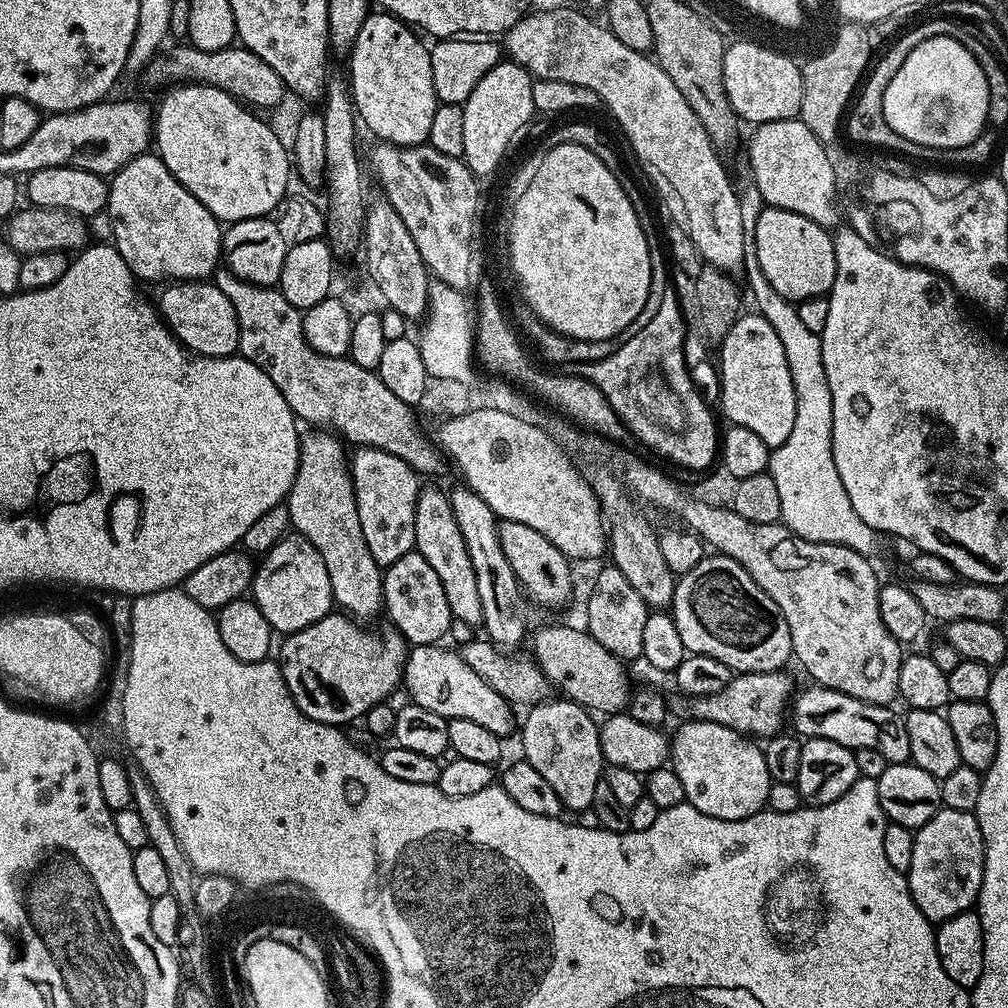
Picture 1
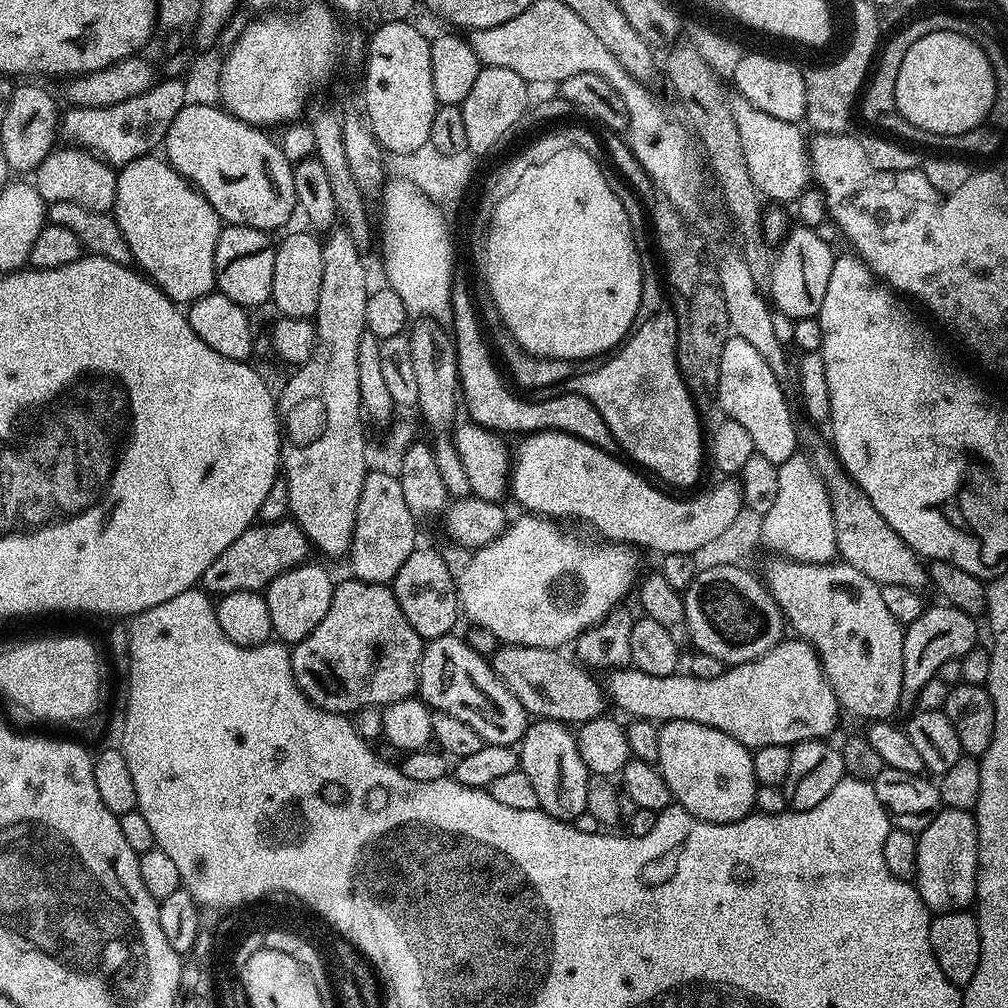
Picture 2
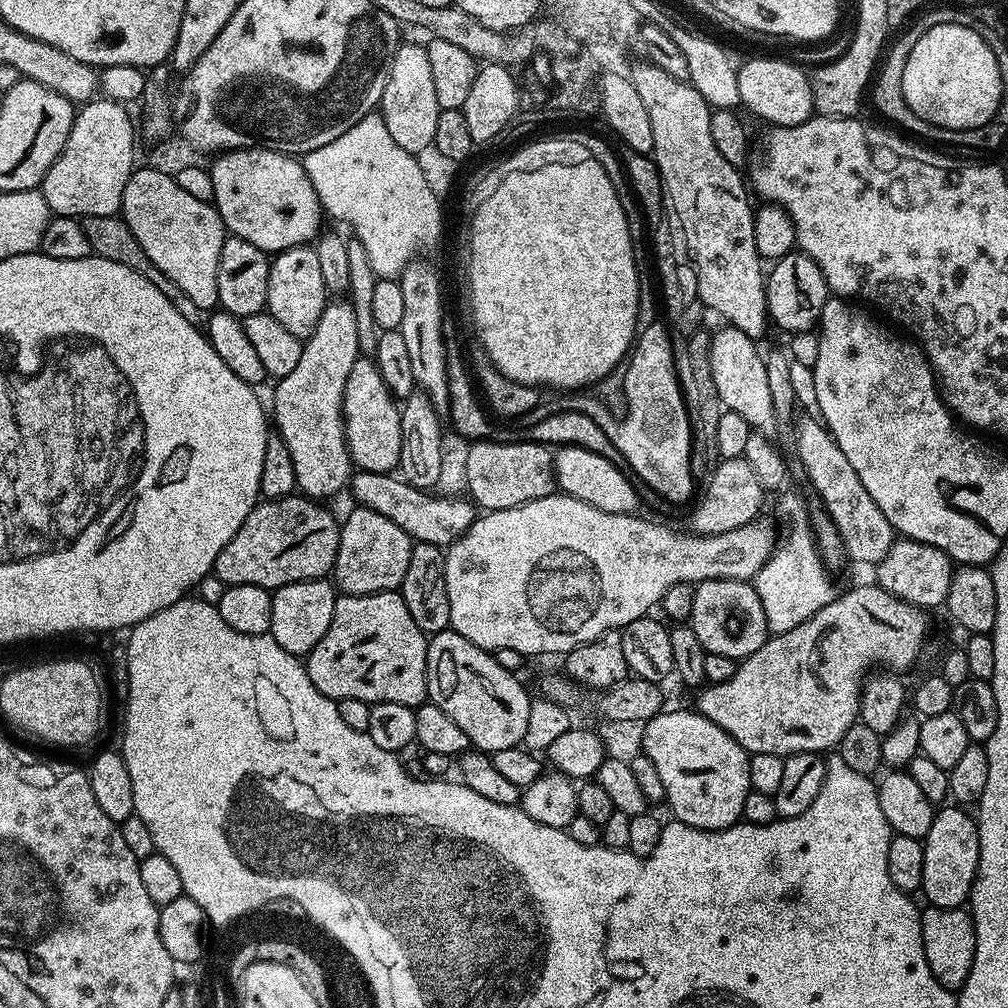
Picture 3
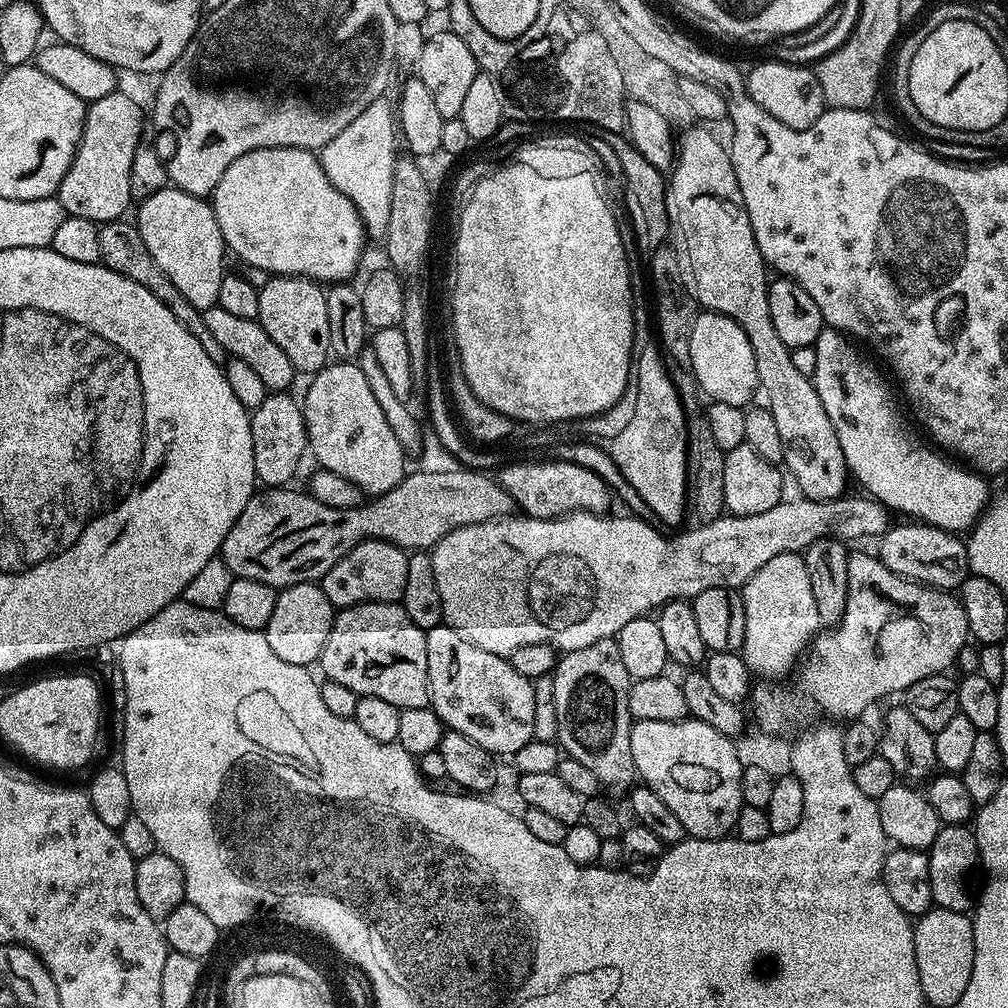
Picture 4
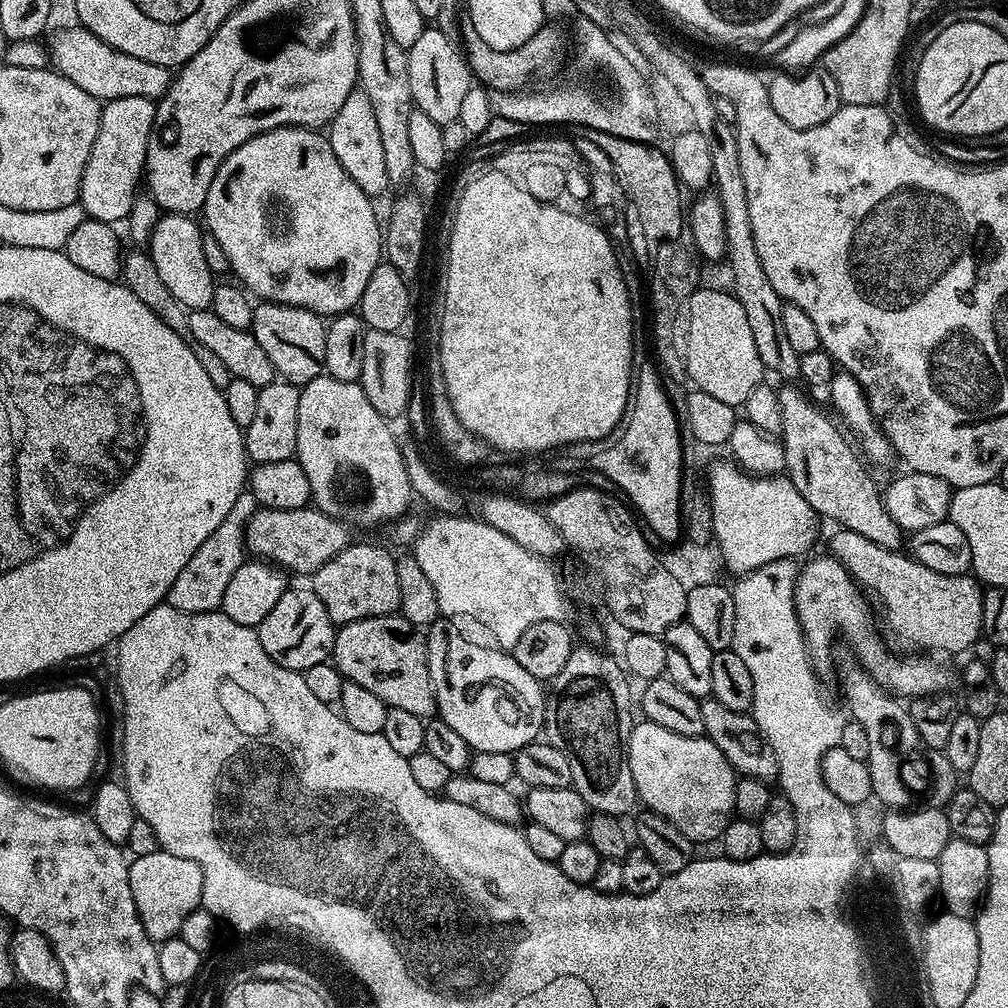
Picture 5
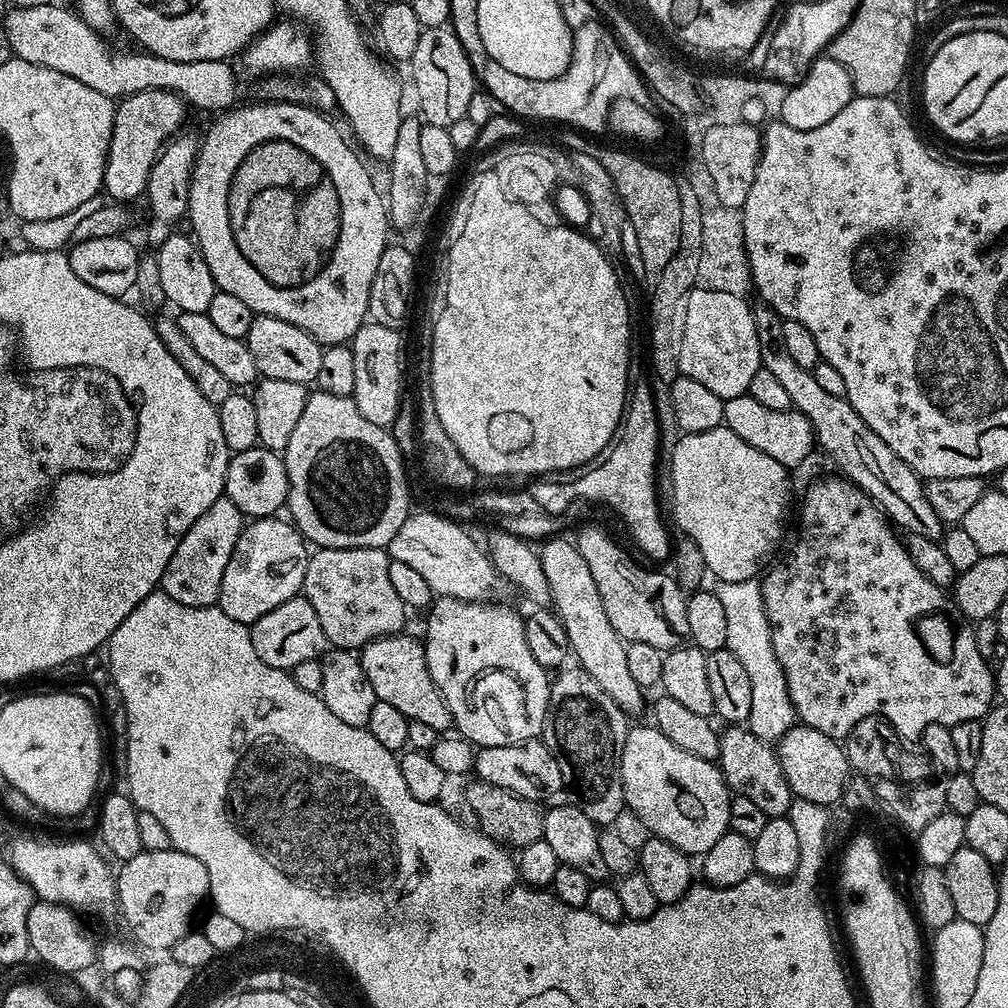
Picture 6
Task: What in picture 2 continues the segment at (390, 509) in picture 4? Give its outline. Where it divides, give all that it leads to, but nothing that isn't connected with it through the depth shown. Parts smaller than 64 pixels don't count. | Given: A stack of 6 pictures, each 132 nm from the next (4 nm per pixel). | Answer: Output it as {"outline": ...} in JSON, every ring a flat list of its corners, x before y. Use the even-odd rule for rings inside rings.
{"outline":[[291,519,279,520,276,524,261,524,259,522,246,529,214,562,210,562,210,570,206,570,202,581,203,587,217,597,225,596,238,590,260,592,267,589,274,578,309,559,310,545,304,531]]}

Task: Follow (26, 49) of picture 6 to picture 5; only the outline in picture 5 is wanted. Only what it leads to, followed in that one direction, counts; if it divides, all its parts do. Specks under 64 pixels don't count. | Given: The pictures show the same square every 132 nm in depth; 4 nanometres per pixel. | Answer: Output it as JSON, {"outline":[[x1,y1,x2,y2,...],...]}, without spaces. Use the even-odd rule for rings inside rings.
{"outline":[[75,27,54,33,50,43,51,67,70,78,74,86,86,90,86,94,101,102,118,98,146,98,156,102,168,93,174,79,169,69,154,66,154,62,142,62,142,58,134,58,130,54,122,54,122,50,102,42,102,38,98,38,89,28]]}

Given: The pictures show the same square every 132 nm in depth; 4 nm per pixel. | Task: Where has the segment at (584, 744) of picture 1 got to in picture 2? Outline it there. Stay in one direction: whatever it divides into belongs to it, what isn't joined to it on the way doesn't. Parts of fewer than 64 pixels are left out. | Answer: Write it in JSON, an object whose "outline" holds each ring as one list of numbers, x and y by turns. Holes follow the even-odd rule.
{"outline":[[541,720,529,723,524,739,518,745,519,771,530,778,538,794,540,811,556,820,574,822,578,814,586,812,586,786,590,775,586,762,582,762,578,736,569,725,559,720]]}

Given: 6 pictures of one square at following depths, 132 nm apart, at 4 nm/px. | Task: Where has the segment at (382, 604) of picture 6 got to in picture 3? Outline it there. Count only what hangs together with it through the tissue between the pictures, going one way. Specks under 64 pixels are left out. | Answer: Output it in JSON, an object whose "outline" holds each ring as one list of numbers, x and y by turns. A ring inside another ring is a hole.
{"outline":[[353,507,353,512,349,514,340,524,340,541,338,542,338,550,336,551,336,562,334,565,334,584,341,593,350,596,369,596,370,594,378,594,379,592,394,592,399,589,400,583,406,578,406,569,410,567,410,554,412,553,413,539,406,534,406,530,402,530,402,526,394,526,394,522,390,522,390,518,384,518,382,514,378,514,378,510,373,508]]}

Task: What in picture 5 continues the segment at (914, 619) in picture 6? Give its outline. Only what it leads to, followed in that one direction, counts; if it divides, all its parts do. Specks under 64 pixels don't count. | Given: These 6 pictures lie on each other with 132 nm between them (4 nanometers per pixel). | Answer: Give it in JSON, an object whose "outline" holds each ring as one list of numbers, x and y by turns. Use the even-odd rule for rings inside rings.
{"outline":[[831,554,823,555,813,555,811,557,813,560,805,568,803,565,799,569,794,586,794,606,804,635,804,644,808,648,808,656,812,659,813,665,821,666,820,664,826,663,828,659,830,661,833,659,832,639,835,638,836,631,840,631,853,644,851,645,853,649,865,648,868,652,873,651,872,661,867,661,866,668,873,679,888,692,900,698,915,698,939,693,941,691,940,668,932,661,935,659,924,654,908,654,905,655,908,656,905,660,895,660,894,657,887,656,882,649,876,648,880,644,881,633,874,623,873,609,872,612,868,609,869,597,845,570,840,560]]}

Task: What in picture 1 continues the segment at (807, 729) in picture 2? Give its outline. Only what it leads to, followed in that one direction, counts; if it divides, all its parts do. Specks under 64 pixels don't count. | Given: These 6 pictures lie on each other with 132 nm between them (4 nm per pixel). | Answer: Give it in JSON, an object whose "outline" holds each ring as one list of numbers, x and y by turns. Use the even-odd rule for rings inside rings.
{"outline":[[548,624,536,632,532,640,531,655,534,657,538,667,544,671,549,683,556,689,561,688,563,695,580,704,582,707,591,710,593,713,604,712,603,714,620,714,628,707,630,699,630,687,628,688,628,672,625,661,618,659,602,642,598,642,583,627,571,628,568,624],[787,671,775,672,742,672,733,675,732,681,713,696,698,696,691,701,691,715,698,720,718,722,722,726,732,728,736,732,753,734,757,732,760,738,775,736,781,731,780,723,785,723,786,709,794,696,792,680]]}

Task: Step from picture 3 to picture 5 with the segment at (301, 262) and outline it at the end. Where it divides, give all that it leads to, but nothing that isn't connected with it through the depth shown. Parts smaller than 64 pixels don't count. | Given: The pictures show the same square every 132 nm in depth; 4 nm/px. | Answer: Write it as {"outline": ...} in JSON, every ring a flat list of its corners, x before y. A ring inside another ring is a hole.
{"outline":[[260,302,252,309,252,337,283,379,303,386,325,375,326,320,316,312,289,304]]}

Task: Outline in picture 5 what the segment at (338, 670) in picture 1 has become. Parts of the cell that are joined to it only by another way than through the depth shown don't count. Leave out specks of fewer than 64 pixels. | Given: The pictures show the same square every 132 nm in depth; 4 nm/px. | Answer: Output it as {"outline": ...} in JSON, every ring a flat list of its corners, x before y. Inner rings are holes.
{"outline":[[375,616,339,625,332,656,345,681,366,686,370,694,378,694,389,708,407,710,421,718,437,715,436,691,432,689,428,669,427,639,425,633,406,622,404,616]]}

